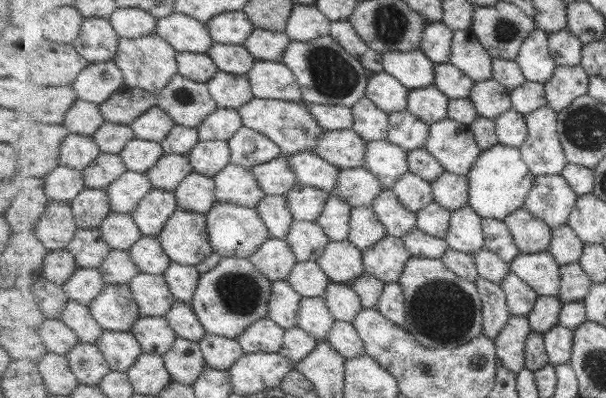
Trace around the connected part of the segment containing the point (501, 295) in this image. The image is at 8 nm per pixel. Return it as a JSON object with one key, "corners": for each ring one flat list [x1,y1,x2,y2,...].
{"corners":[[481,275,475,283,482,297,484,334,494,341,512,316,506,290,502,288,502,284,489,281]]}

